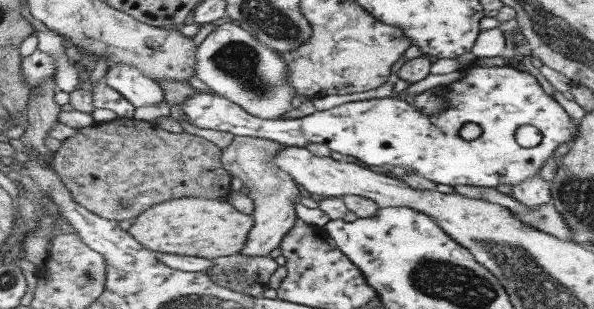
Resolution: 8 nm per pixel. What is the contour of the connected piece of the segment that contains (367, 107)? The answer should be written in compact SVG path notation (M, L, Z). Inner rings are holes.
M475 62L460 71L464 72L464 77L448 85L444 95L448 107L442 113L424 113L412 103L390 97L347 102L307 117L264 120L234 101L200 90L184 101L182 110L188 122L198 128L222 130L234 136L266 138L297 147L318 143L343 156L353 156L366 165L391 164L452 187L495 188L500 184L522 184L540 171L560 144L576 137L568 112L554 96L546 94L540 82L528 71L508 65L479 66ZM470 122L481 128L481 134L466 141L460 136L460 130ZM524 124L541 128L543 141L540 146L524 148L518 144L518 128Z

